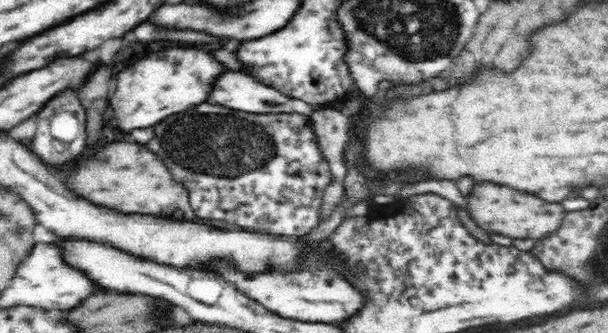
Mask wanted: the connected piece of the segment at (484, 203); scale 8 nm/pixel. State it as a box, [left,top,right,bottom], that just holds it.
[467,184,566,241]

